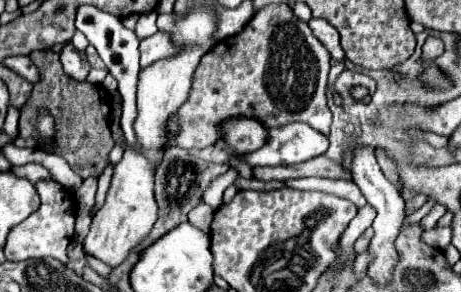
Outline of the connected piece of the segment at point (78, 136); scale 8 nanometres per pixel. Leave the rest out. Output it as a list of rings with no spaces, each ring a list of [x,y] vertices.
[[[31,52],[29,58],[39,70],[39,80],[33,84],[31,98],[21,108],[19,118],[19,136],[21,138],[33,138],[37,136],[37,112],[39,108],[45,108],[55,116],[55,134],[53,134],[53,148],[47,144],[39,144],[41,150],[59,154],[67,160],[67,164],[73,168],[75,174],[81,178],[99,176],[107,166],[107,156],[111,152],[113,138],[109,132],[109,116],[111,116],[111,98],[103,90],[103,86],[93,86],[89,82],[77,82],[69,78],[59,62],[57,52]]]

